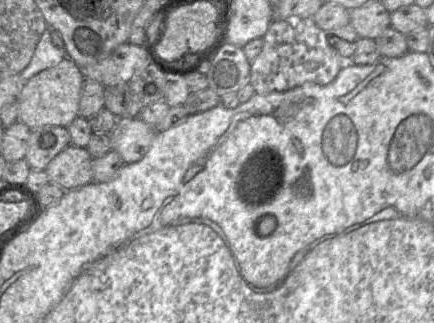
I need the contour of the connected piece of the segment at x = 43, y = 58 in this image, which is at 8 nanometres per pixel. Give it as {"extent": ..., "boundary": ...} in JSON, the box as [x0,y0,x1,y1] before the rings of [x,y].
{"extent":[20,29,66,81],"boundary":[[[46,29],[41,35],[29,64],[20,73],[23,81],[28,81],[41,71],[56,66],[66,57],[65,49],[53,45],[50,33],[51,29]]]}

